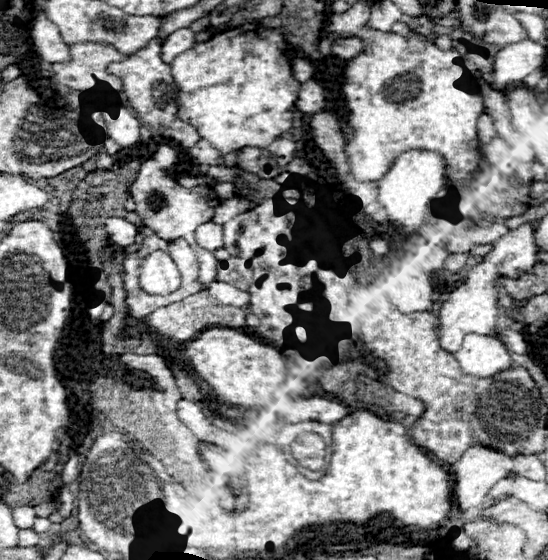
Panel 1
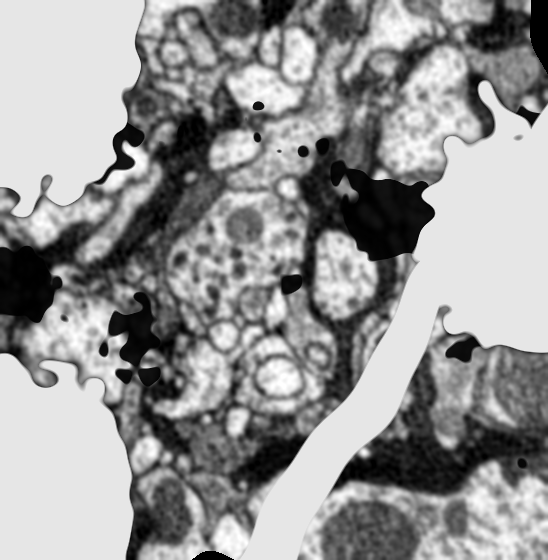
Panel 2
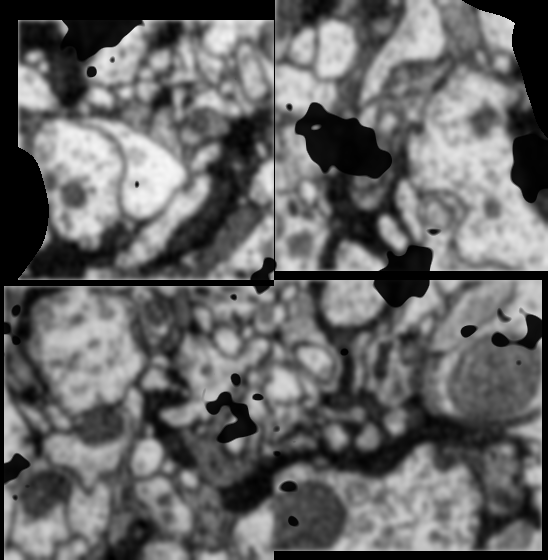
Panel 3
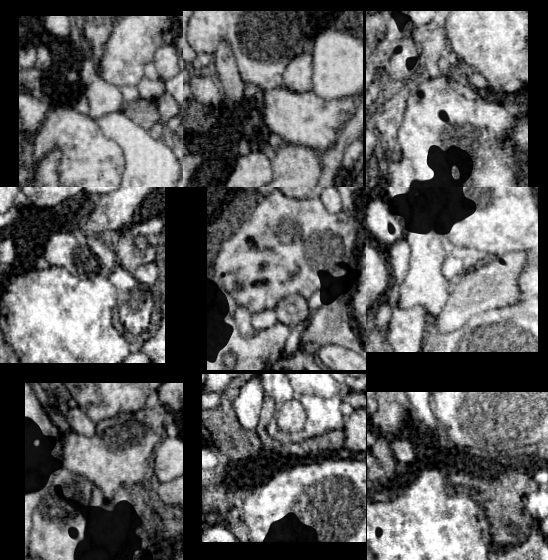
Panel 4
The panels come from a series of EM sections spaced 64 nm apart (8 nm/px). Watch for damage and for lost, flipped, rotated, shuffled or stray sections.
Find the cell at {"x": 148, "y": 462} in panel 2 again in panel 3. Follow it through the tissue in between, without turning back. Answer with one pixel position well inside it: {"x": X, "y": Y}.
{"x": 146, "y": 457}

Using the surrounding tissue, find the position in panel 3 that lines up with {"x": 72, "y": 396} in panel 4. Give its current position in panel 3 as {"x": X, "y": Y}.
{"x": 50, "y": 393}

